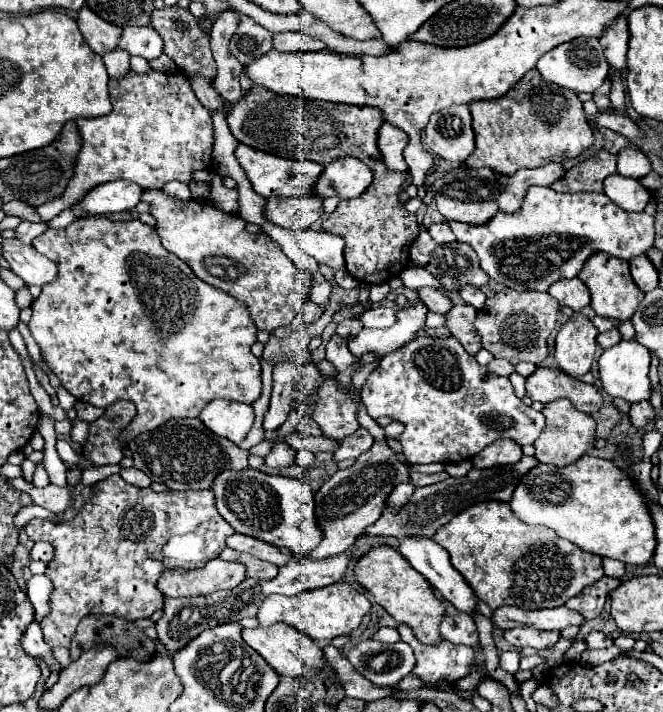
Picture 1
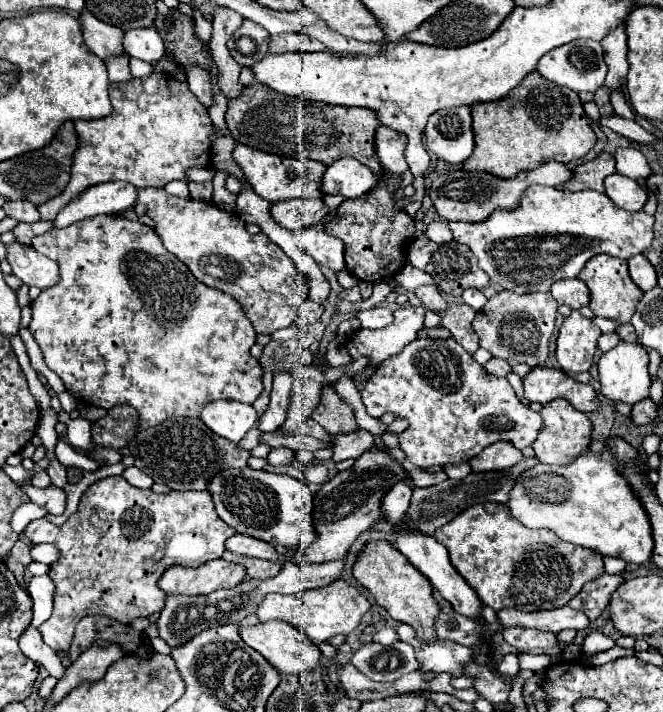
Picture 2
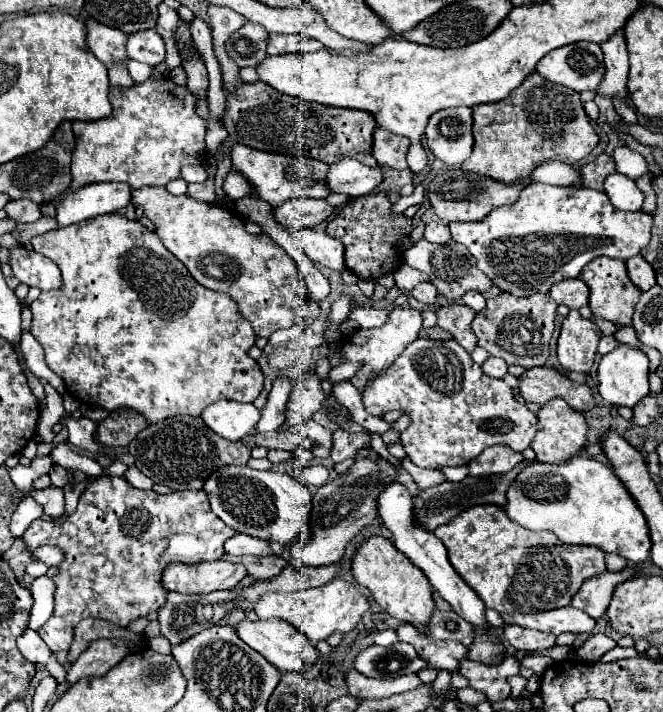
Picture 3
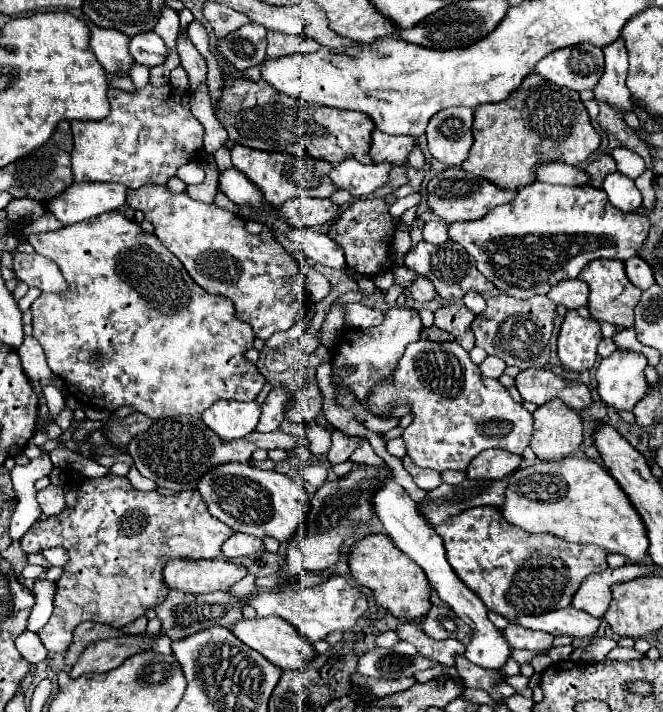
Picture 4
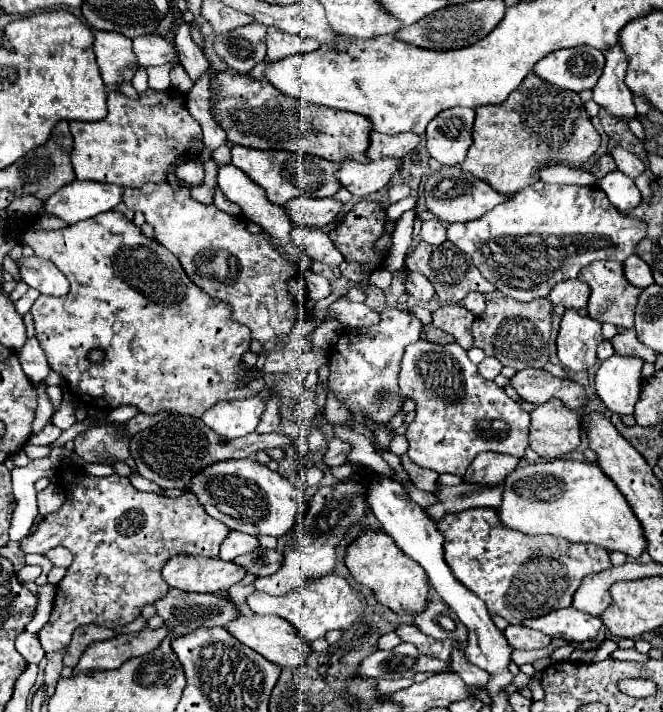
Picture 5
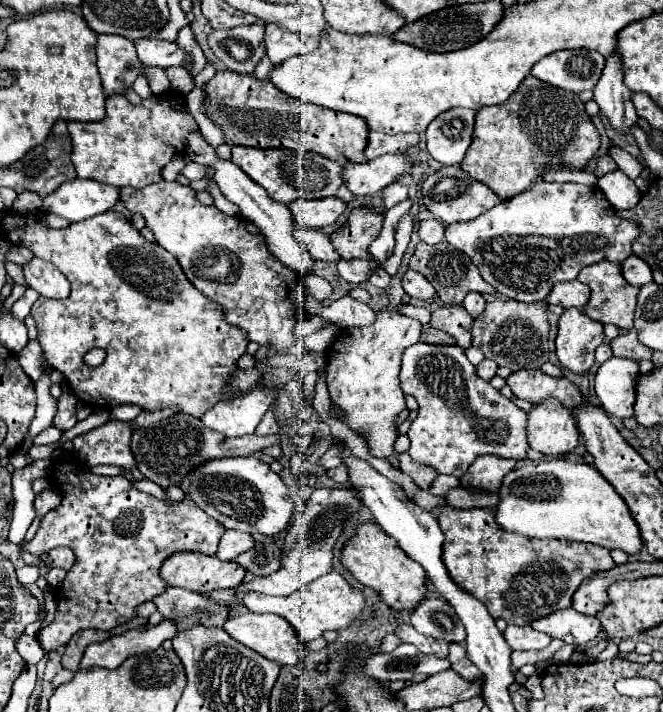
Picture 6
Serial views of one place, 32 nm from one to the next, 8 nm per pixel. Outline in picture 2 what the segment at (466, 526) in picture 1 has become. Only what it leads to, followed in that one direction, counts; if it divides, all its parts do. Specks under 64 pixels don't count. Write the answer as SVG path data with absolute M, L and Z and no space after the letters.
M478 504L434 532L450 552L452 566L492 610L552 610L566 606L580 588L604 574L600 552L562 542L550 530L532 530L516 522L504 504Z

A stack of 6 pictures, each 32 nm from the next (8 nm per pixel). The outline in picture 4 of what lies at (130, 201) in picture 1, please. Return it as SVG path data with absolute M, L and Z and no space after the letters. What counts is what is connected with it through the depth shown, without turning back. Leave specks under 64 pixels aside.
M108 182L70 184L60 196L48 200L46 208L68 226L120 208L126 204L126 190L124 184Z

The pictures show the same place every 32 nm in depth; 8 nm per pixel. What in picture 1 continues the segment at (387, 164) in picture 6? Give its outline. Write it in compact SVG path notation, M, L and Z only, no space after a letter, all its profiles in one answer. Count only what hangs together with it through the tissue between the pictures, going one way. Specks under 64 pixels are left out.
M340 158L328 164L314 186L316 198L324 200L328 196L338 198L358 198L372 184L372 172L366 164L356 158Z

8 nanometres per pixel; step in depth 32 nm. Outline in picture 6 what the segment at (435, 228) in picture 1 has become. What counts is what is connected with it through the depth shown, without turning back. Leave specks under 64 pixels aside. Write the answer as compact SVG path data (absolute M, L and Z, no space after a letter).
M420 220L418 238L426 244L438 244L444 240L444 224L438 220Z

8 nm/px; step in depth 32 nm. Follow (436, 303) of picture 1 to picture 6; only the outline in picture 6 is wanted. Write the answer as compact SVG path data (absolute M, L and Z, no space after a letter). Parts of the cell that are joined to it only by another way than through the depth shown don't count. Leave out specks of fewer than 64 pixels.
M406 270L404 272L404 276L402 276L402 288L404 288L404 292L408 296L420 298L420 300L432 300L436 296L432 284L424 276L414 272L414 270Z

